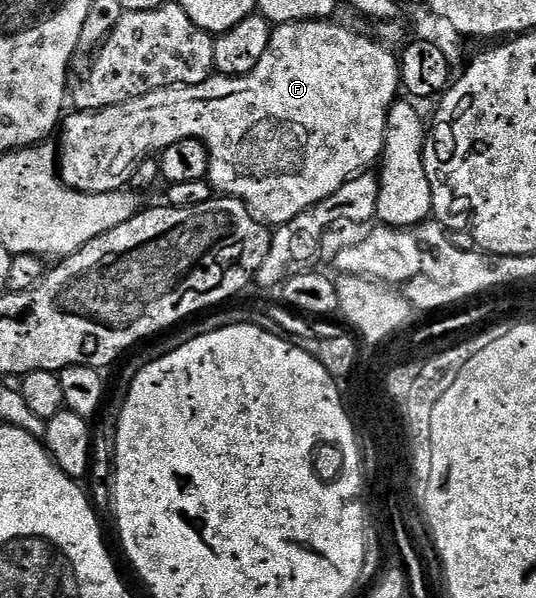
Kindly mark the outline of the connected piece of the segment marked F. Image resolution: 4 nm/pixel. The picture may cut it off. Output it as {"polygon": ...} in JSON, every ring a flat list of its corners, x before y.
{"polygon":[[332,19,327,20,300,20,294,24,279,24,273,28,273,36,269,39,267,54,259,58,259,66,251,70,246,76,227,76,224,78,210,78,202,84,184,84,178,88,164,88,155,90,151,94,143,94,131,102,123,102,119,106,107,106,98,112,74,111,73,116,66,115,59,128,59,151,57,154,57,167,61,173,61,181,77,192,120,192,130,183,133,175,142,161,156,157,167,146,175,142,183,142,183,138,201,140,209,151,209,175,207,177,218,193,242,200,253,212,253,216,266,226,280,226,291,222,300,212,314,208,323,202,339,186,355,176,366,171,368,164,382,159,385,150,385,137,390,131,389,110,393,107,399,96,401,88,401,66,392,47,386,46,372,35,360,36,341,24,333,24]]}

